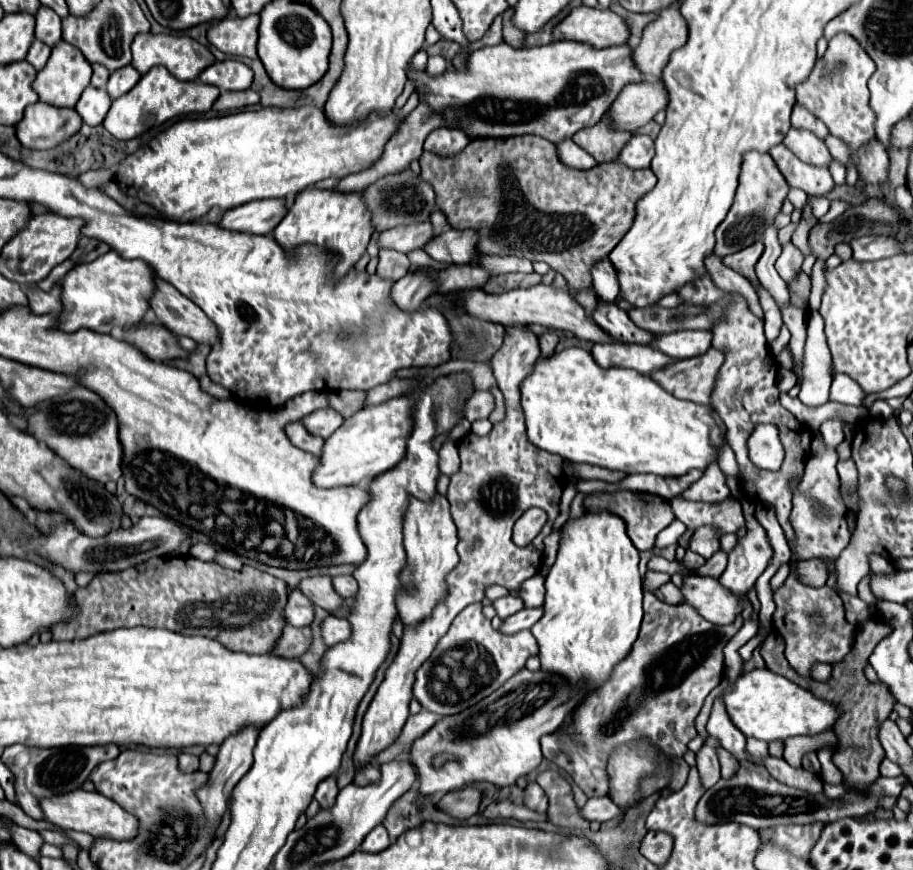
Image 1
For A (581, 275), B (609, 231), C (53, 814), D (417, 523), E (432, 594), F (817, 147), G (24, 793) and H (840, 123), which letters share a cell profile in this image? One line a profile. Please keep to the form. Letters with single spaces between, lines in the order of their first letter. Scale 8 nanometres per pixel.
A B
C
D E
F
G
H

